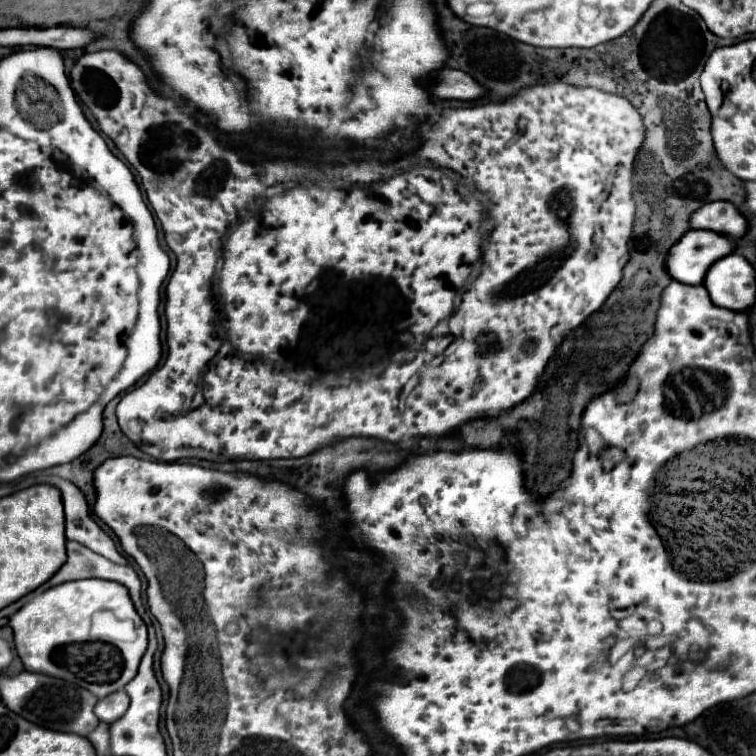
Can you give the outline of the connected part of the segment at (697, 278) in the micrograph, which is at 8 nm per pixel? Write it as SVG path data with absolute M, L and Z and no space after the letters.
M690 230L678 242L674 242L674 246L670 248L670 258L666 258L666 270L670 270L670 278L676 282L702 284L704 274L710 268L710 264L714 264L718 258L730 254L732 248L734 248L732 240L722 234L714 234L710 230Z

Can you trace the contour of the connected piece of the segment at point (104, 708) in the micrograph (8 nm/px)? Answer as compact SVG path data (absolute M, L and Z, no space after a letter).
M120 690L118 694L110 694L110 696L102 698L102 700L96 704L94 714L96 714L102 722L110 724L110 722L118 720L126 710L128 710L128 696L124 694L124 690Z

